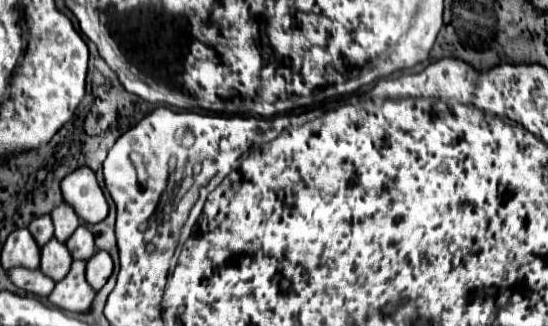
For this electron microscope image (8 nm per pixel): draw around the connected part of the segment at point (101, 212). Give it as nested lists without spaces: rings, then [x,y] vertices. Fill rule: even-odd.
[[[83,166],[71,172],[69,176],[65,176],[61,180],[61,192],[65,202],[73,206],[75,214],[81,220],[89,224],[97,224],[107,218],[109,206],[91,168]]]

